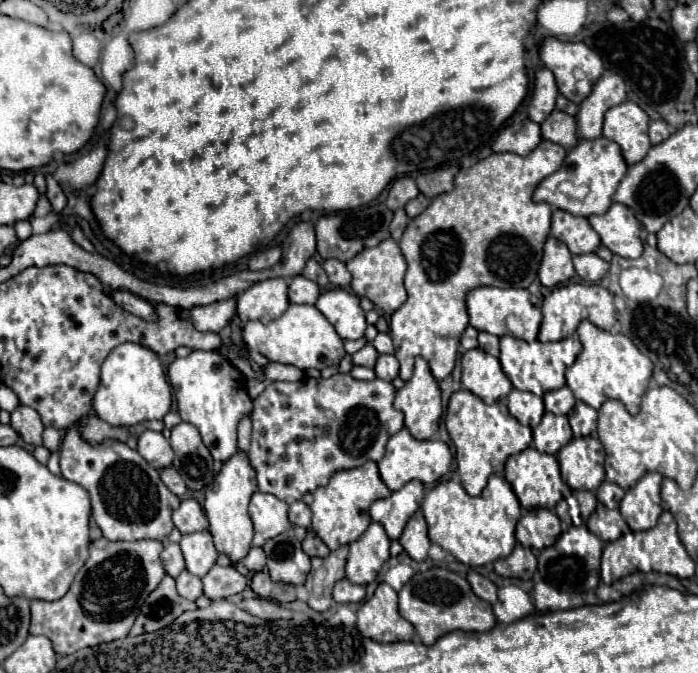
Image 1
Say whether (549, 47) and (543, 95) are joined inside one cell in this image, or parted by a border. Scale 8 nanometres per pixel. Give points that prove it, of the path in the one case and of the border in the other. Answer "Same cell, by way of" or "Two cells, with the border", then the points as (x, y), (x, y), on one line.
Two cells, with the border (541, 65), (543, 67), (548, 68), (548, 70), (552, 71), (553, 77), (555, 78), (559, 90), (559, 95)

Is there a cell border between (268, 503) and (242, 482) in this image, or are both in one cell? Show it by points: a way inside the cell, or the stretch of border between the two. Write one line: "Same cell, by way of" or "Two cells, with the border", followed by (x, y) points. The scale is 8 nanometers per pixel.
Two cells, with the border (251, 548), (254, 529), (252, 519), (249, 515), (249, 503), (251, 502), (251, 497), (254, 495), (254, 492), (257, 492), (258, 490)

